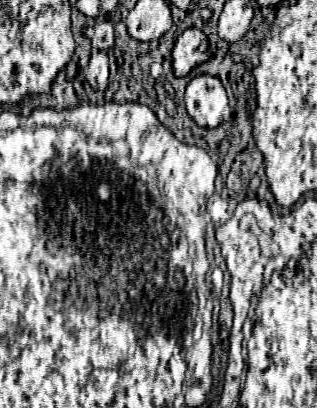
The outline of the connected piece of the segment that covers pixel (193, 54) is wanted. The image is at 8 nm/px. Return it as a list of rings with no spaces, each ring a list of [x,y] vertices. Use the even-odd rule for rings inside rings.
[[[186,29],[178,35],[176,45],[172,49],[172,67],[176,77],[186,77],[194,67],[210,59],[208,37],[200,29]]]

